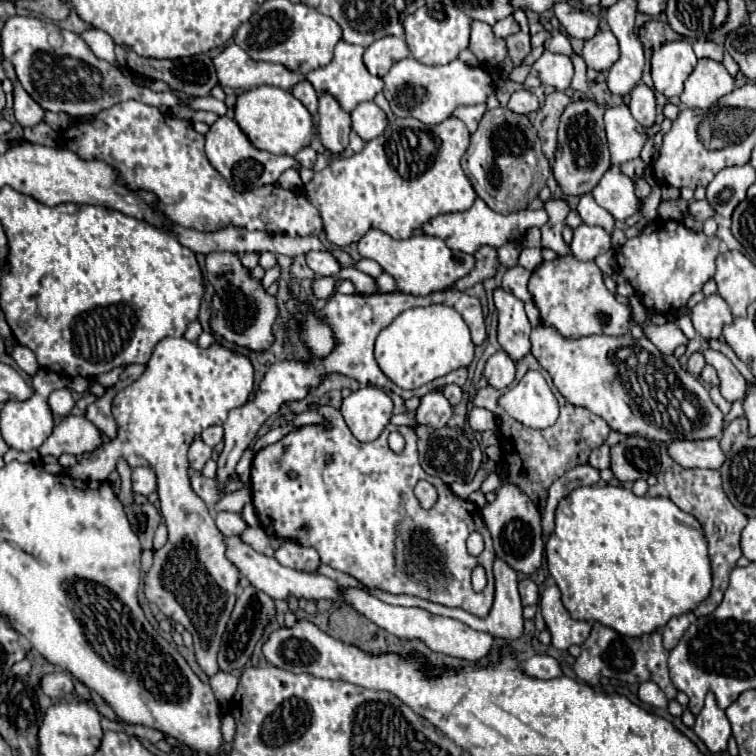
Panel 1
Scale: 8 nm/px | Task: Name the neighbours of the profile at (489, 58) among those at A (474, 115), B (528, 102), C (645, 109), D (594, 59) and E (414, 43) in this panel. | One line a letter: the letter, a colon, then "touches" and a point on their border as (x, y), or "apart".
A: apart
B: apart
C: apart
D: apart
E: touches (470, 33)

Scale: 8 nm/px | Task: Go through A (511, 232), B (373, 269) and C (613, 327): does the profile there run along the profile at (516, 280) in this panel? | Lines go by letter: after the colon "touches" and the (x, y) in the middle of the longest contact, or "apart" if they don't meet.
A: apart
B: apart
C: touches (528, 288)

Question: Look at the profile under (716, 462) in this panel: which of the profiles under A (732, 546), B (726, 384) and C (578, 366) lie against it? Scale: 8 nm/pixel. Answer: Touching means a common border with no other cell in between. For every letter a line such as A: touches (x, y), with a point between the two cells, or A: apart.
A: touches (684, 466)
B: apart
C: touches (691, 440)

